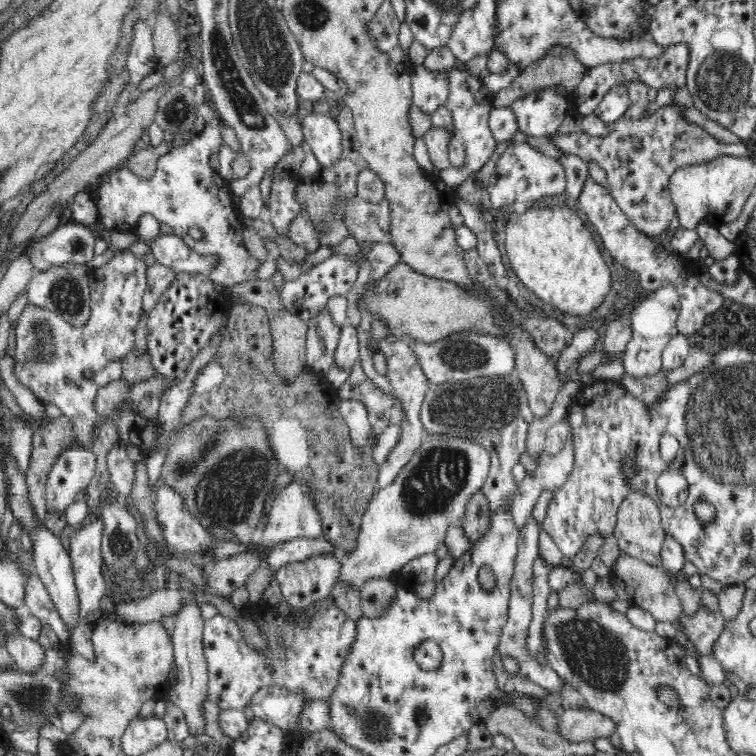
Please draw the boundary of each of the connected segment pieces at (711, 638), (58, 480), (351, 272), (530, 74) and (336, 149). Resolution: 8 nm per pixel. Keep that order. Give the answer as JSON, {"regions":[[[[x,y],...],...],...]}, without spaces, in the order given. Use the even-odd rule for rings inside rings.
{"regions":[[[[702,604],[693,616],[682,612],[677,622],[676,625],[683,627],[684,634],[692,642],[696,652],[708,656],[714,652],[714,644],[727,626],[720,610],[708,611]]],[[[70,446],[58,454],[47,476],[45,497],[48,510],[64,512],[94,476],[96,457],[90,450]]],[[[331,255],[325,262],[306,270],[297,280],[284,281],[280,290],[277,290],[282,306],[306,322],[318,316],[327,308],[332,295],[344,295],[354,287],[359,268],[351,260],[348,255]]],[[[554,45],[544,56],[540,57],[538,62],[526,66],[507,87],[492,94],[492,103],[496,108],[508,107],[517,98],[523,97],[528,93],[535,93],[538,89],[554,87],[564,93],[574,92],[575,88],[582,82],[582,78],[587,74],[588,68],[582,65],[574,49],[570,47],[558,47]]],[[[310,112],[303,117],[303,141],[310,146],[321,172],[331,170],[342,156],[343,138],[336,119],[330,114]]]]}

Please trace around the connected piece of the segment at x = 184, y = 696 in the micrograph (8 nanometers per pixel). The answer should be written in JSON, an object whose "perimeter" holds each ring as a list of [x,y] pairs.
{"perimeter":[[[194,601],[184,603],[173,616],[174,626],[170,630],[177,668],[177,683],[171,685],[165,696],[182,709],[190,733],[203,736],[205,722],[201,713],[201,704],[207,698],[208,667],[203,649],[203,628],[205,620],[200,613],[200,607]]]}

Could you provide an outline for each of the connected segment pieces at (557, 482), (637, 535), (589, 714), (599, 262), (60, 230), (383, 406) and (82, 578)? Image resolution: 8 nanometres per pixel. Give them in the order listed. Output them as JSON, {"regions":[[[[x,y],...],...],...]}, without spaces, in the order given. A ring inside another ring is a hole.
{"regions":[[[[569,437],[564,448],[558,454],[549,456],[542,453],[538,458],[534,472],[527,472],[519,484],[519,492],[513,496],[511,514],[518,528],[522,528],[529,515],[532,515],[534,506],[542,490],[554,491],[564,486],[570,470],[574,468],[574,439]]],[[[642,491],[627,493],[617,512],[614,535],[620,552],[646,561],[648,564],[662,566],[661,551],[665,541],[658,503]]],[[[564,706],[557,719],[557,732],[570,743],[594,741],[602,736],[609,738],[615,732],[615,722],[611,717],[590,708]]],[[[574,204],[547,208],[530,207],[522,214],[508,210],[506,219],[506,256],[516,276],[536,297],[566,313],[568,318],[589,317],[592,311],[600,307],[612,288],[611,273],[600,248],[592,238],[592,232],[588,231],[584,220],[578,216]]],[[[78,223],[60,225],[43,238],[32,240],[26,247],[29,260],[37,272],[74,262],[84,265],[94,256],[94,228]]],[[[361,360],[354,363],[349,377],[337,389],[339,400],[357,400],[368,409],[372,420],[388,416],[390,407],[397,401],[392,395],[385,394],[366,377],[362,371]]],[[[98,519],[98,522],[88,522],[83,527],[72,533],[70,536],[70,559],[72,560],[72,567],[74,573],[74,580],[76,590],[78,593],[79,613],[78,620],[80,622],[87,622],[88,616],[94,610],[100,609],[101,601],[107,597],[107,586],[104,583],[102,576],[102,564],[104,563],[101,554],[101,542],[103,533],[103,522]]]]}

